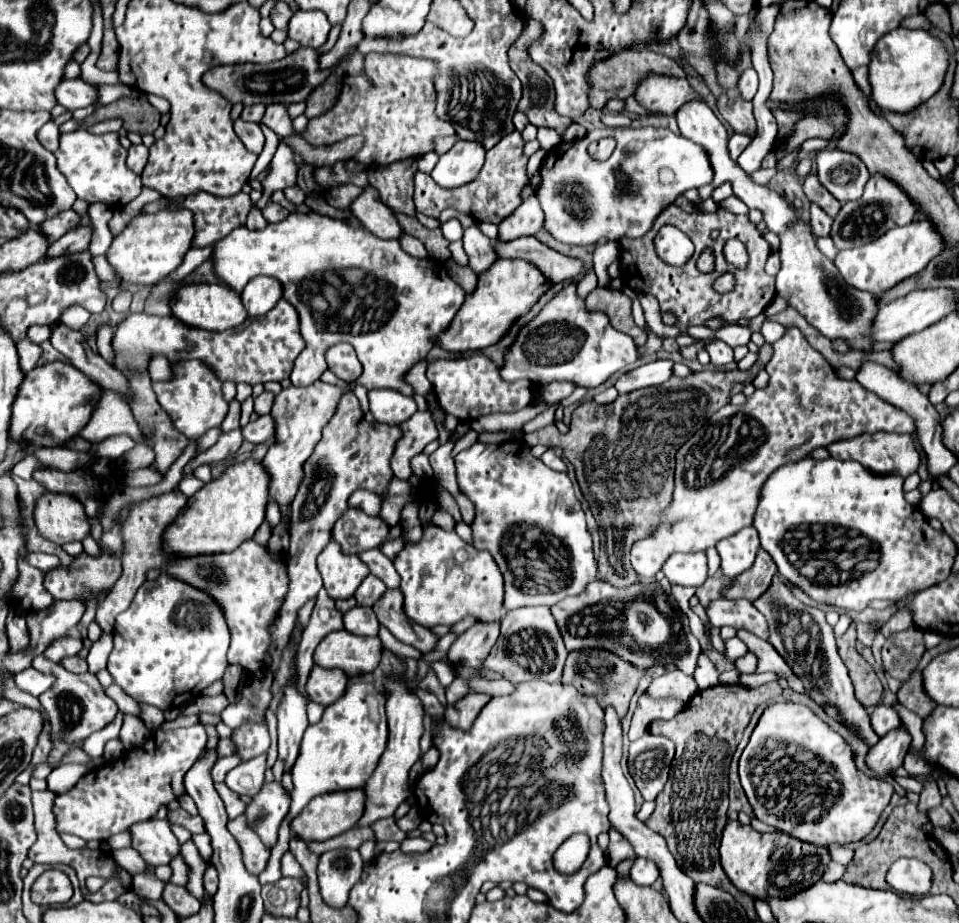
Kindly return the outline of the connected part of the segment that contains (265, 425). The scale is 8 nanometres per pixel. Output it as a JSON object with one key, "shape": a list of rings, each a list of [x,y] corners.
{"shape":[[[262,415],[262,417],[258,417],[258,421],[250,421],[242,429],[242,435],[244,435],[244,439],[248,439],[252,443],[264,443],[264,441],[274,437],[274,431],[276,431],[274,417],[272,415]]]}

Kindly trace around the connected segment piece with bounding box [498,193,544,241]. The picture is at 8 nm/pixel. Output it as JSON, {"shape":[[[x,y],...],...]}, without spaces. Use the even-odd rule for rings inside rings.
{"shape":[[[532,193],[510,217],[500,223],[498,239],[510,241],[522,235],[534,235],[544,225],[544,211],[536,193]]]}

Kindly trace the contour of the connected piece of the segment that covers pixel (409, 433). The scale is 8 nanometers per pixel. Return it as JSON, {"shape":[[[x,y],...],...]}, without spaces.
{"shape":[[[428,411],[414,413],[408,421],[404,421],[400,425],[400,431],[402,431],[402,437],[394,447],[394,455],[392,455],[390,463],[402,465],[402,467],[392,467],[392,471],[394,471],[394,475],[408,479],[412,475],[410,459],[414,455],[422,453],[422,449],[438,437],[438,431],[436,431],[436,425]]]}

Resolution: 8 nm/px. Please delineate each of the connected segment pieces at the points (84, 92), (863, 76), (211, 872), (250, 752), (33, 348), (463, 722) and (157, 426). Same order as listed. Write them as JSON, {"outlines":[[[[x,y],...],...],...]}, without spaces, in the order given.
{"outlines":[[[[66,79],[56,87],[56,101],[68,111],[76,111],[80,107],[88,107],[96,103],[96,89],[88,85],[84,79]]],[[[858,67],[852,71],[856,85],[864,91],[864,95],[870,99],[870,83],[868,83],[868,69],[866,67]]],[[[210,865],[210,867],[206,867],[206,871],[204,871],[204,889],[206,889],[210,895],[214,895],[214,893],[216,893],[216,887],[218,887],[218,871]]],[[[246,723],[234,729],[232,741],[238,747],[238,755],[242,759],[252,759],[260,753],[266,753],[270,747],[270,735],[266,723]]],[[[28,337],[20,339],[16,347],[18,347],[18,355],[20,355],[20,361],[22,361],[22,371],[24,371],[24,373],[28,373],[30,369],[34,369],[34,367],[36,367],[38,359],[42,357],[42,347],[40,347],[38,343],[30,341]]],[[[468,693],[454,705],[446,705],[446,719],[450,725],[458,725],[460,729],[470,729],[482,707],[490,701],[488,693]]],[[[130,375],[130,389],[134,389],[134,395],[138,397],[132,413],[140,429],[146,431],[150,427],[150,441],[154,443],[152,449],[156,453],[156,467],[160,473],[166,473],[168,467],[178,459],[178,453],[186,447],[188,437],[182,437],[178,429],[174,429],[170,417],[162,407],[158,405],[154,391],[152,391],[152,381],[148,375]]]]}

